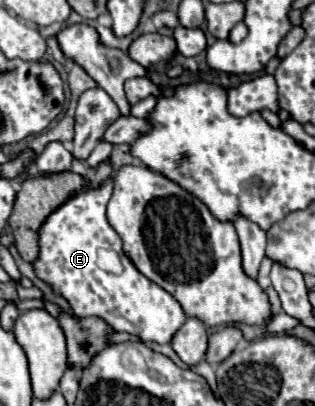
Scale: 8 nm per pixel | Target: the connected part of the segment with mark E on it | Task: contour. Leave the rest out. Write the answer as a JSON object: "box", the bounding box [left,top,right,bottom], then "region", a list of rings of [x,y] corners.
{"box":[34,179,186,345],"region":[[[108,179],[98,189],[86,189],[74,195],[70,201],[58,207],[40,229],[40,257],[34,263],[34,271],[36,267],[40,267],[38,277],[50,283],[54,291],[62,293],[68,299],[74,315],[80,317],[98,315],[102,319],[108,319],[108,323],[112,323],[116,331],[126,331],[138,335],[142,341],[156,341],[160,345],[170,343],[174,333],[186,321],[186,313],[168,291],[164,291],[160,285],[152,283],[138,271],[134,271],[132,261],[122,253],[122,241],[106,221],[106,205],[110,201],[110,195],[112,195],[112,179]]]}

